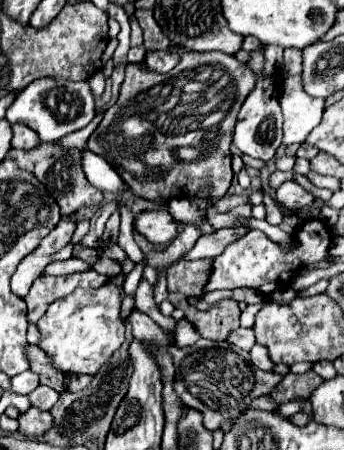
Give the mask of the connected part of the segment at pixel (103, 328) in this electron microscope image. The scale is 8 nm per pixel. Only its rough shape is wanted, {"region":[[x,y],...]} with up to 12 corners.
{"region":[[76,289],[38,319],[64,375],[96,375],[124,343],[120,289]]}

